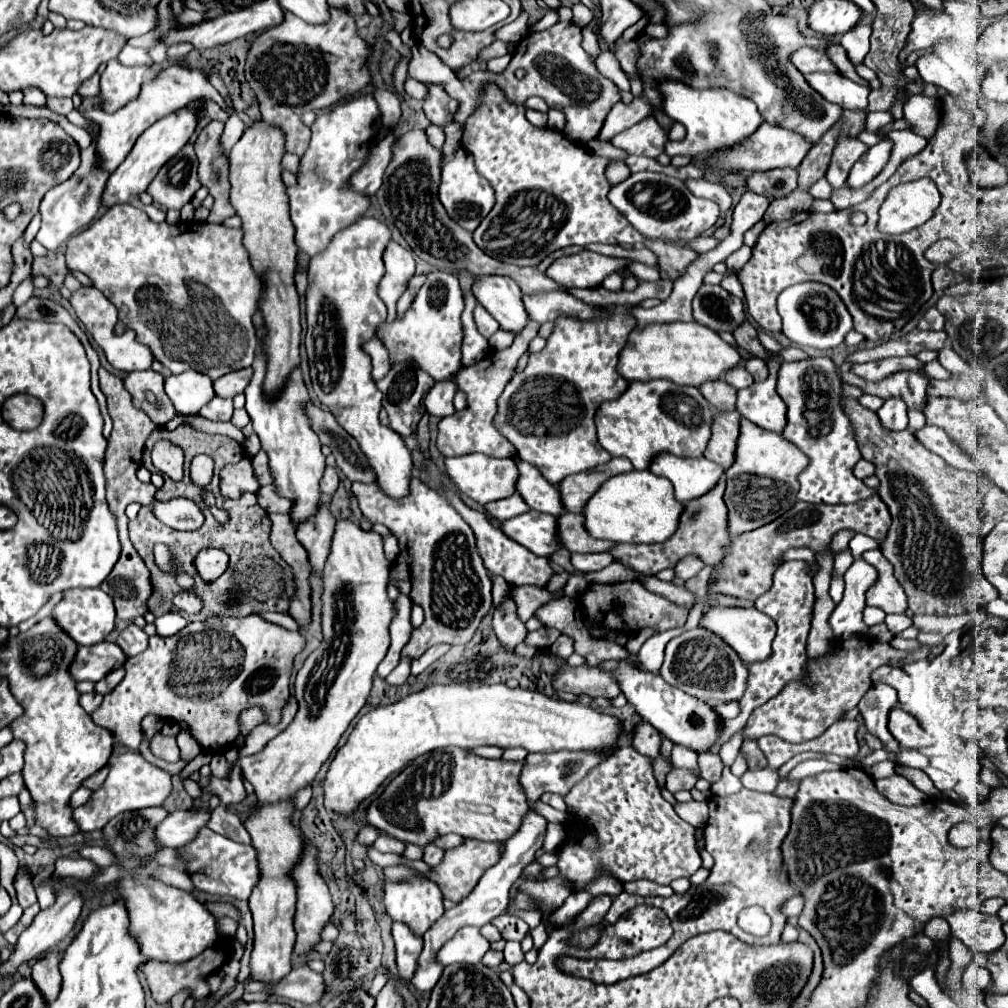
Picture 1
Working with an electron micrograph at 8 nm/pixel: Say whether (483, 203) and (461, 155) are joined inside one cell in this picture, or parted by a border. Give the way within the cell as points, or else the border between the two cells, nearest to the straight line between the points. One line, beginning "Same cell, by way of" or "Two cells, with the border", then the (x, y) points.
Same cell, by way of (483, 200), (468, 181)

